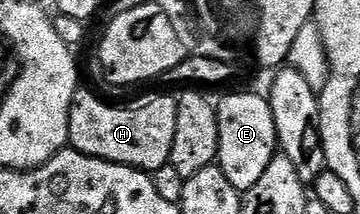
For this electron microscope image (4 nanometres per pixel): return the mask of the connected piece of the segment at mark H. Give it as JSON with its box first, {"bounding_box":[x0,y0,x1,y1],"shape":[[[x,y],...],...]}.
{"bounding_box":[68,90,178,173],"shape":[[[77,90],[70,109],[70,129],[68,142],[71,150],[81,151],[90,157],[105,159],[111,163],[121,163],[127,167],[136,167],[139,171],[156,173],[160,167],[170,163],[174,149],[174,129],[178,125],[177,96],[160,95],[149,101],[145,107],[111,107],[103,103],[92,91]]]}

